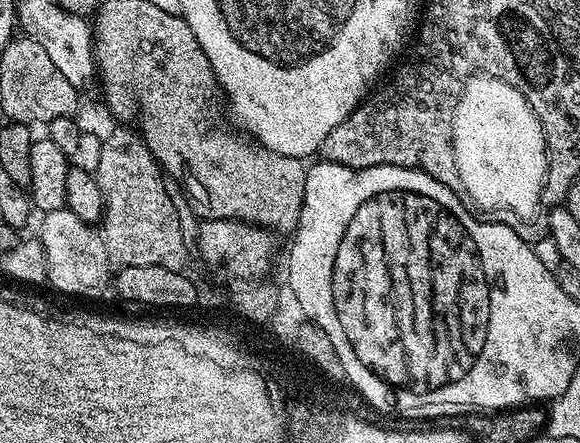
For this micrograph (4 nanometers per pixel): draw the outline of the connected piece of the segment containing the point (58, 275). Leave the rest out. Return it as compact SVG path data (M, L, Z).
M67 209L47 212L41 219L38 242L44 247L47 282L52 283L53 289L80 299L96 299L107 287L109 290L110 264L101 232Z

